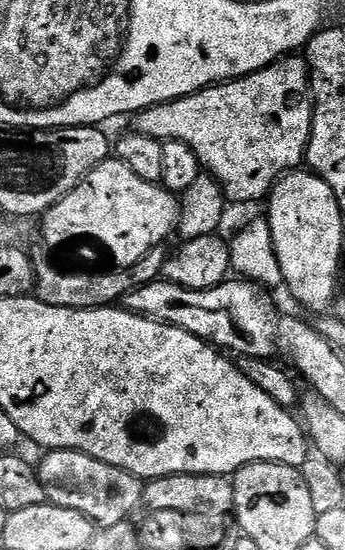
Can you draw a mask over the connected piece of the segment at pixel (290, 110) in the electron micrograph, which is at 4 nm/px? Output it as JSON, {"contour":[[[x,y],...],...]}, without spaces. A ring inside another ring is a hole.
{"contour":[[[289,54],[281,56],[275,60],[270,66],[266,66],[257,72],[251,72],[245,76],[240,76],[237,80],[226,80],[222,84],[211,84],[209,88],[198,90],[189,96],[183,96],[177,100],[171,100],[165,104],[155,104],[149,108],[142,109],[141,112],[135,113],[134,124],[135,131],[146,134],[150,138],[158,141],[177,140],[178,142],[186,142],[186,146],[190,146],[190,150],[194,150],[194,154],[198,154],[201,169],[212,179],[220,183],[220,188],[224,191],[225,201],[236,204],[252,204],[255,200],[263,201],[265,197],[275,188],[277,180],[281,176],[299,169],[305,163],[308,153],[308,138],[312,129],[312,81],[308,70],[308,64],[305,57],[300,54]]]}

